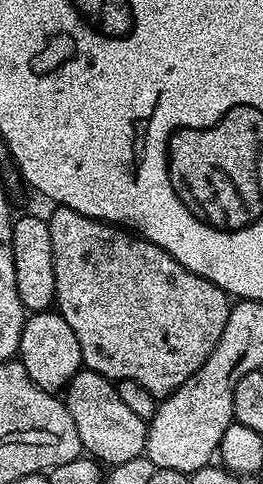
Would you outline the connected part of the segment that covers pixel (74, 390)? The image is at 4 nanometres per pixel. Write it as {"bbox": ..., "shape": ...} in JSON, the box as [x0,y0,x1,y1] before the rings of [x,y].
{"bbox":[65,368,148,465],"shape":[[[83,368],[67,383],[65,403],[69,414],[73,414],[77,434],[81,434],[84,453],[88,457],[94,457],[100,465],[124,464],[144,455],[148,421],[137,418],[137,414],[133,414],[133,410],[121,402],[121,394],[117,394],[112,381],[93,370]]]}

